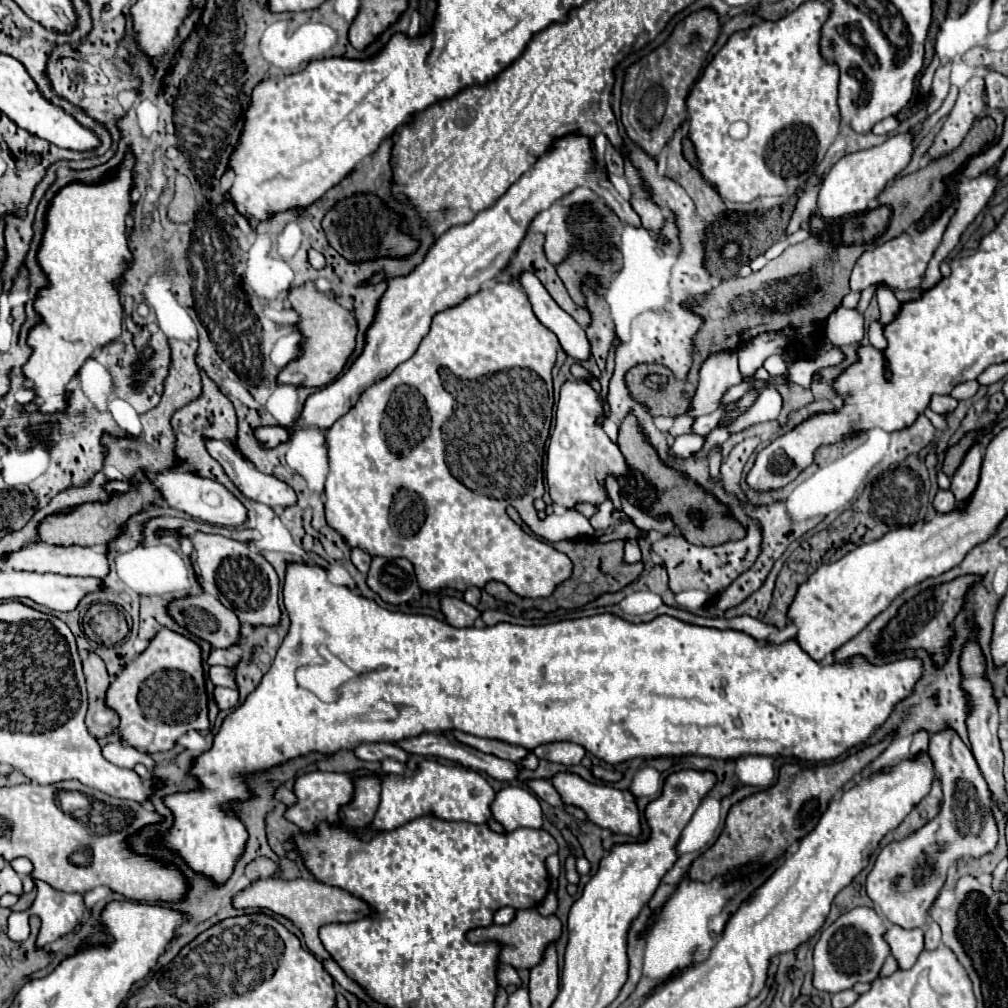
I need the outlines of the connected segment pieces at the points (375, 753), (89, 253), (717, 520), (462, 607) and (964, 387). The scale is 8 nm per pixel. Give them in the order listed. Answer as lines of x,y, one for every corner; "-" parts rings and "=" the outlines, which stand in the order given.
364,742
354,750
354,754
360,760
368,760
368,762
382,762
384,758
392,758
392,760
406,764
410,758
410,754
406,750
402,750
400,746
384,744
384,742
=
126,152
124,160
114,168
114,172
104,174
98,182
70,182
66,184
48,204
46,226
36,260
48,278
48,284
38,290
34,300
34,310
40,314
40,322
28,332
28,346
32,354
22,366
24,376
34,384
34,406
38,412
66,412
68,398
66,386
76,376
80,366
92,356
96,348
106,346
116,340
122,330
122,302
120,284
124,282
126,270
132,266
132,252
128,246
128,216
132,214
130,190
132,190
132,168
134,154
=
634,416
624,418
624,422
620,426
620,434
618,434
618,448
622,450
622,456
626,458
626,464
630,466
630,474
640,472
646,478
646,482
654,482
654,488
658,490
658,502
654,502
654,506
650,506
650,510
642,510
644,514
652,516
654,520
672,518
676,534
682,534
690,544
718,546
728,540
738,540
744,536
744,528
740,524
736,524
732,518
724,516
722,504
718,504
710,494
700,490
696,484
692,484
690,480
680,476
678,472
666,468
658,460
654,448
640,434
=
442,596
440,598
440,610
444,612
448,624
452,624
456,628
472,626
474,620
480,616
480,612
474,606
466,604
464,600
454,598
454,596
=
970,380
970,382
958,384
950,394
952,394
956,400
964,400
964,398
972,398
972,396
978,392
978,388
980,388
978,380

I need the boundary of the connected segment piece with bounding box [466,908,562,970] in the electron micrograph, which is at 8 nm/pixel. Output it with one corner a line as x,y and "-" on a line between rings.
528,908
528,910
518,910
514,920
510,924
504,924
504,926
484,926
484,928
474,928
474,930
468,930
466,938
468,942
488,942
488,940
496,940
502,948
500,948
500,962
502,964
510,964
514,968
532,968
536,966
540,960
542,960
542,954
544,954
544,948
548,942
554,942
558,936
560,936
560,930
562,930
562,924
556,916
540,916
536,908

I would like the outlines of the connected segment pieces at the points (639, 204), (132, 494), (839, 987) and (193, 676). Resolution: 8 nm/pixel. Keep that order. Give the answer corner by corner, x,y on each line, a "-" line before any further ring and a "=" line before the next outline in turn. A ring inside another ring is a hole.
625,158
625,173
626,180
630,184
630,202
632,202
632,208
634,212
640,216
642,220
642,226
654,234
660,234
662,230
662,222
664,222
664,216
660,212
660,208
648,198
648,190
640,184
640,178
636,174
636,169
630,164
627,158
=
148,480
138,482
138,490
128,490
124,494
114,494
108,502
86,502
76,506
72,512
60,512
46,516
38,526
38,540
44,544
60,546
106,546
118,532
120,524
130,516
142,510
144,504
150,504
156,498
154,486
=
854,908
844,912
834,924
822,930
820,940
814,946
814,988
822,992
842,992
852,988
856,982
872,982
890,954
882,934
886,932
882,920
874,908
=
162,628
148,644
148,648
136,656
130,668
118,678
114,678
106,690
106,706
114,710
120,718
118,736
124,746
134,746
140,752
166,752
176,740
188,730
208,730
208,708
206,708
206,690
204,690
204,674
200,662
200,648
192,640

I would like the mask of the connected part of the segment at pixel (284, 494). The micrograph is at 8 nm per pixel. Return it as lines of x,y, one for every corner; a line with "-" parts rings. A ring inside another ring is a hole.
204,438
204,444
208,454
216,462
220,462
228,478
250,500
262,502
266,506
290,506
296,502
296,494
288,484
284,484
272,474
256,470
228,442
216,438

